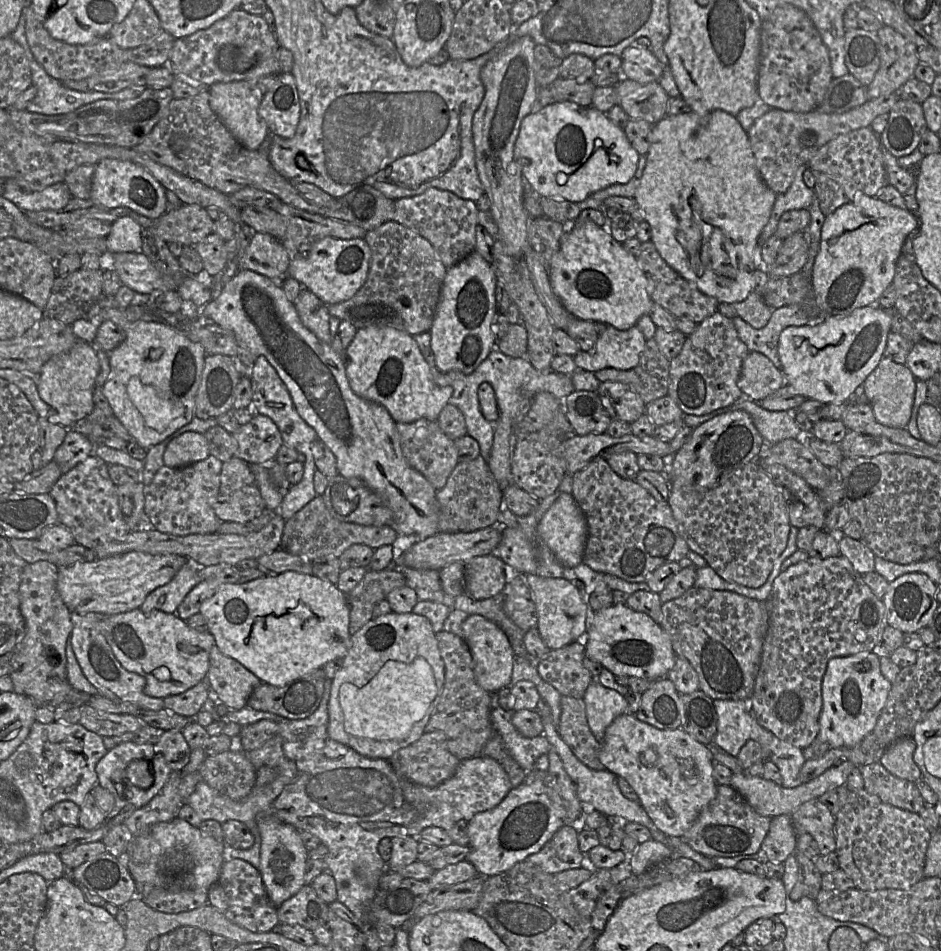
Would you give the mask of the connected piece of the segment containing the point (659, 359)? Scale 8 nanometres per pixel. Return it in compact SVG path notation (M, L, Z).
M655 338L648 339L638 365L629 370L603 368L595 372L600 382L617 381L628 385L638 393L645 404L668 395L670 361L660 351Z

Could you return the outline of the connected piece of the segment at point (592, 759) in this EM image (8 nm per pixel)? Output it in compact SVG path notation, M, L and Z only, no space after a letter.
M562 695L560 706L557 727L560 737L587 767L594 770L606 769L598 757L600 743L588 725L584 700Z

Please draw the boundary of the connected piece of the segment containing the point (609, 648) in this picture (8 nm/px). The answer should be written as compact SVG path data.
M614 604L597 612L591 612L586 635L584 637L585 655L610 670L615 676L634 676L658 680L666 677L674 667L676 653L672 648L669 635L650 616L636 612L626 604Z

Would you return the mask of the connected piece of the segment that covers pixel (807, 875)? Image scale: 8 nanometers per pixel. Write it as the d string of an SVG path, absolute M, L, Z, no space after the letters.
M796 850L798 880L791 891L791 899L797 901L804 896L815 900L821 890L822 873L815 867L811 858Z

